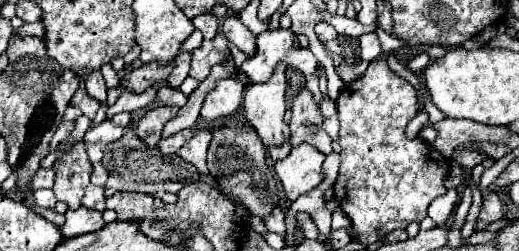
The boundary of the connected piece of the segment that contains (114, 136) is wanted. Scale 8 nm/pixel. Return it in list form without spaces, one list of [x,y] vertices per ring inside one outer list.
[[[104,120],[102,124],[90,128],[84,136],[84,144],[86,144],[86,154],[90,158],[90,162],[100,162],[104,158],[104,148],[112,142],[116,142],[122,136],[122,126],[116,126],[108,120]]]

